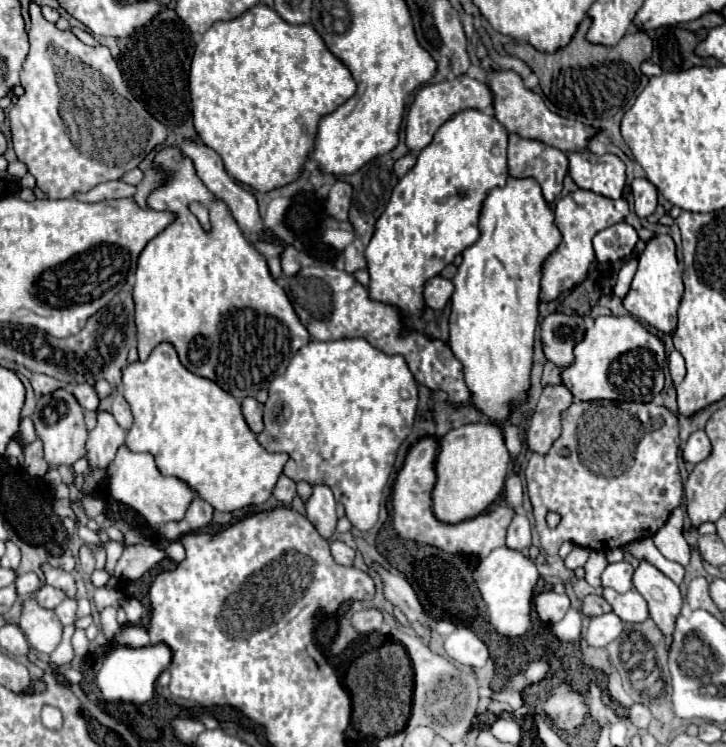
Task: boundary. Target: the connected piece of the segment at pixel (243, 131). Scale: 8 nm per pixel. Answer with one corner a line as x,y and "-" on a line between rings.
259,3
233,21
215,23
201,35
191,59
189,91
199,139
221,155
231,177
259,193
267,193
299,177
313,149
321,117
353,97
355,81
309,23
291,25
275,9

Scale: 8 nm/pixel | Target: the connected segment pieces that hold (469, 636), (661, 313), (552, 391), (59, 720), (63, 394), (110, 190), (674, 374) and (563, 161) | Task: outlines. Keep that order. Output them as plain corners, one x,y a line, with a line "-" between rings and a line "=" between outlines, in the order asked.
457,627
447,639
445,639
445,651
451,659
459,661
467,667
483,667
489,659
489,651
485,643
467,627
=
657,235
647,243
645,251
641,253
637,273
621,303
631,315
645,321
653,329
661,333
671,333
677,327
677,309
679,309
681,295
683,295
683,281
681,281
681,269
675,257
673,239
669,235
=
557,385
557,387
545,387
539,403
535,407
535,413
531,417
529,429
527,429
527,445
531,451
535,453
547,453
547,449
551,447
551,443
561,435
561,413
571,405
573,395
569,393
569,389
565,385
=
57,707
49,709
49,711
47,711
47,721
43,721
43,725
45,725
47,729
61,729
61,725
63,725
63,715
61,715
61,711
59,711
=
57,389
49,395
43,395
37,401
37,407
35,407
31,419
35,423
35,431
37,431
39,439
45,445
45,461
49,463
49,467
59,467
59,465
73,467
73,463
77,459
87,455
87,449
85,449
87,429
85,429
85,421
83,421
83,409
69,391
=
107,181
89,189
87,193
75,193
75,199
85,201
85,203
97,203
105,199
123,199
123,197
133,197
133,195
135,195
133,185
127,185
123,181
=
671,351
671,355
669,355
669,373
671,373
671,379
675,385
679,385
687,373
685,359
681,357
679,351
=
509,135
509,173
513,177
533,177
539,181
547,203
553,203
567,175
567,155
541,141

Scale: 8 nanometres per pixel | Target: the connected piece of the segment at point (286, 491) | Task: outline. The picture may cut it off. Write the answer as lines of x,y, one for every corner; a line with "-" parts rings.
281,475
279,481
277,481
277,485
275,485
275,489
273,489
273,497
275,497
279,503
283,503
283,505
291,505
291,501
293,501
295,495
297,495
297,491
295,491
295,481
291,481
289,477

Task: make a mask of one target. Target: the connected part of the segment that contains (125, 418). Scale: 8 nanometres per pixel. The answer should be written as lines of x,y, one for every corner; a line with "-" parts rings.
117,393
117,395
113,397
111,413
113,413
113,417
117,419
117,423
119,423
125,431
129,431
129,429
131,429
133,415
131,415
131,409
129,409
129,405
127,405
127,401
123,399
123,395
121,395
121,393

